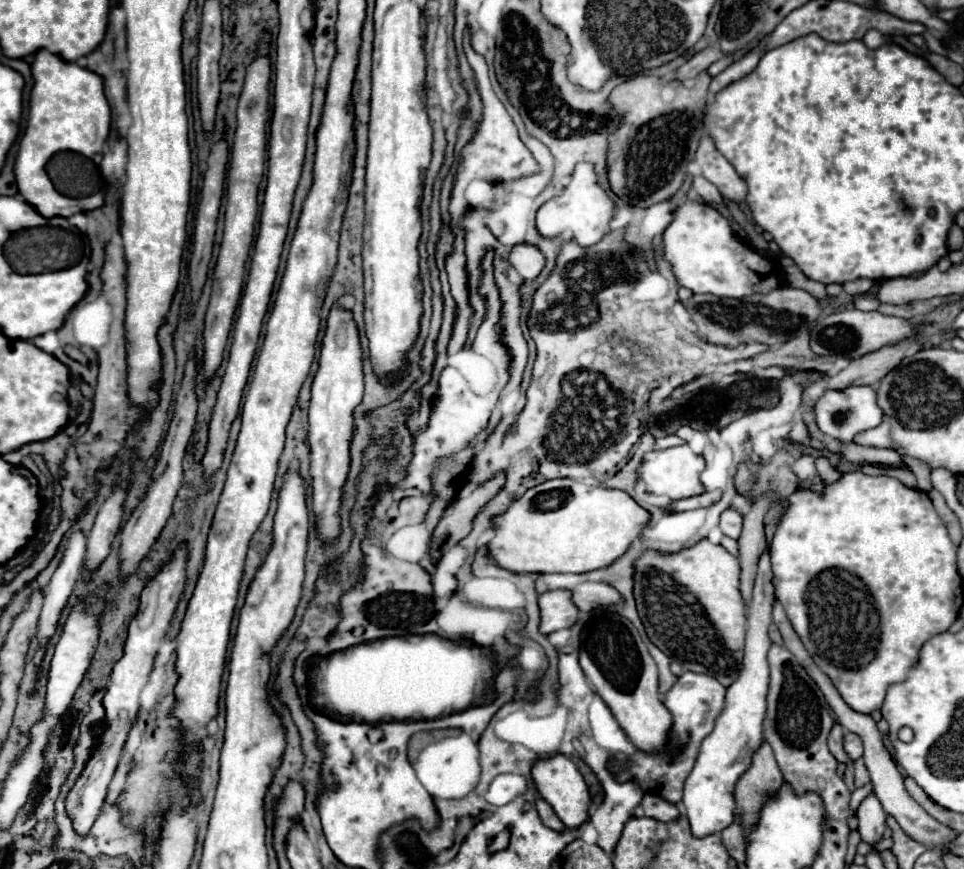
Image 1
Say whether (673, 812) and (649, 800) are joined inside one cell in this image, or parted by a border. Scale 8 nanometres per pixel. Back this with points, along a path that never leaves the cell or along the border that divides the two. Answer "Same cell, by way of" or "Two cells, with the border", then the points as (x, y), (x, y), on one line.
Same cell, by way of (651, 810)

